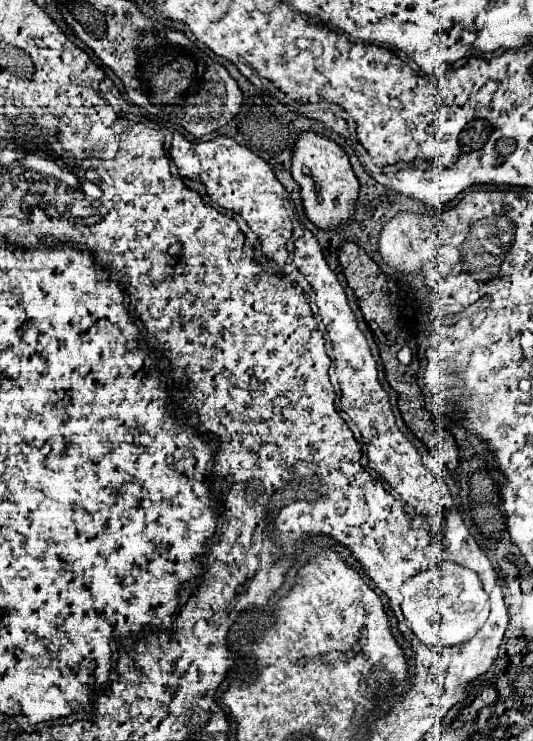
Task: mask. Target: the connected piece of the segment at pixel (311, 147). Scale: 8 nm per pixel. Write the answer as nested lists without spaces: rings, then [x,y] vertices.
[[[302,134],[294,148],[292,176],[300,184],[300,198],[308,220],[320,230],[336,230],[354,214],[358,198],[358,178],[352,172],[346,152],[332,140],[318,134]]]

